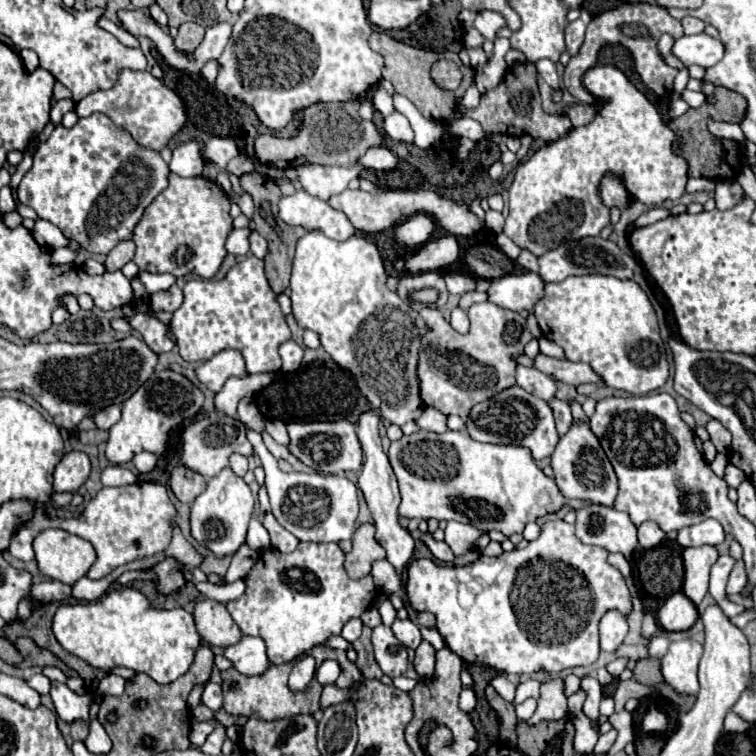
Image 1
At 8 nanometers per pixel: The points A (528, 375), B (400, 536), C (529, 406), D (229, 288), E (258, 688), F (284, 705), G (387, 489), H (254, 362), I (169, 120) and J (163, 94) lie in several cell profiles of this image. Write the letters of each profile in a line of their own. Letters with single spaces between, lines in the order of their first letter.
A
B G
C
D H
E F
I J

